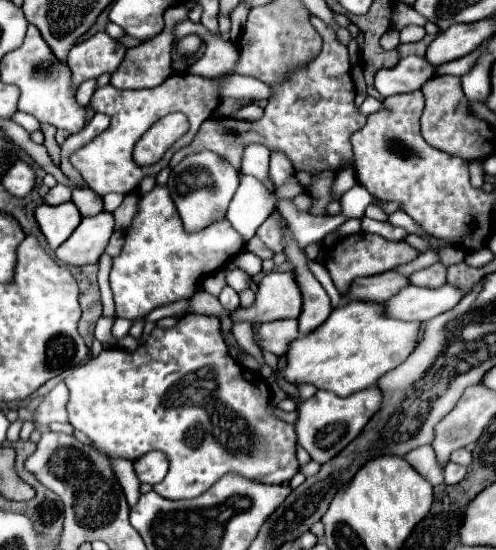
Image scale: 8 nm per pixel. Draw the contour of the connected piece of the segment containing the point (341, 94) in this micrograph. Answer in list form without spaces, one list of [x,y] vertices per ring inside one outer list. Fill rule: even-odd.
[[[311,17],[311,23],[323,37],[323,49],[307,67],[293,71],[285,83],[271,87],[273,97],[267,103],[265,115],[259,121],[237,121],[227,117],[207,119],[195,135],[193,143],[173,155],[169,163],[171,169],[185,155],[213,151],[215,155],[221,155],[225,161],[229,161],[237,171],[241,171],[243,149],[251,143],[259,143],[269,151],[281,151],[291,159],[299,185],[307,195],[313,197],[313,215],[325,215],[327,205],[337,201],[337,197],[331,193],[337,171],[343,163],[353,165],[353,149],[349,139],[365,125],[367,115],[363,115],[353,103],[355,85],[351,81],[349,55],[347,47],[337,39],[335,27],[317,17]]]

